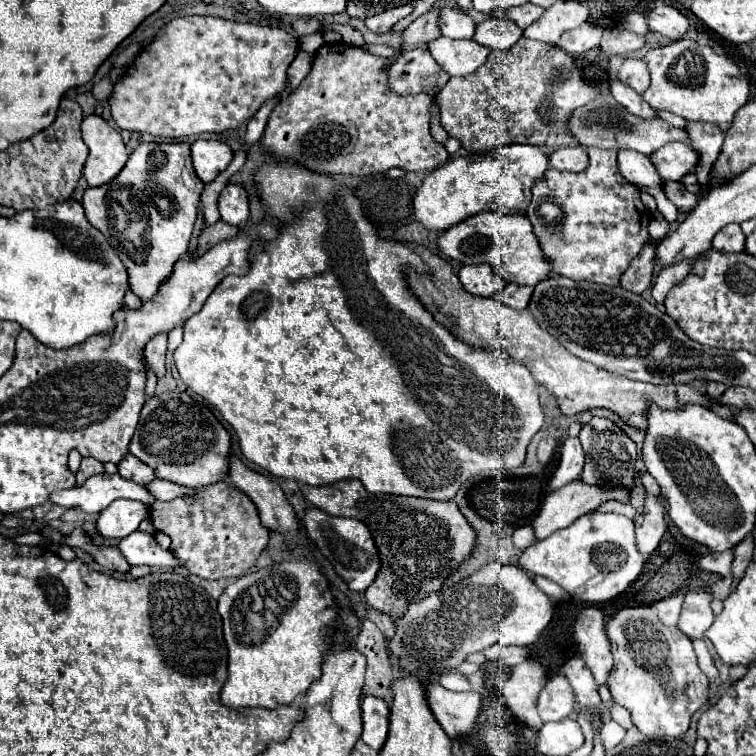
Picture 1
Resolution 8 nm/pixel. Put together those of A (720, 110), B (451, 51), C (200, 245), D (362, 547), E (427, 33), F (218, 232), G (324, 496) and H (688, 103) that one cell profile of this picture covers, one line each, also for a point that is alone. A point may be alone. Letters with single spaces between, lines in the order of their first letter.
A H
B
C F
D
E
G

